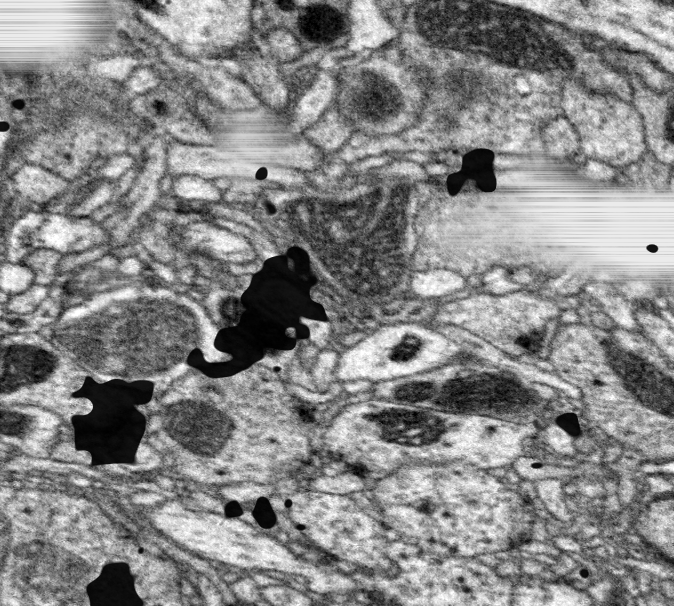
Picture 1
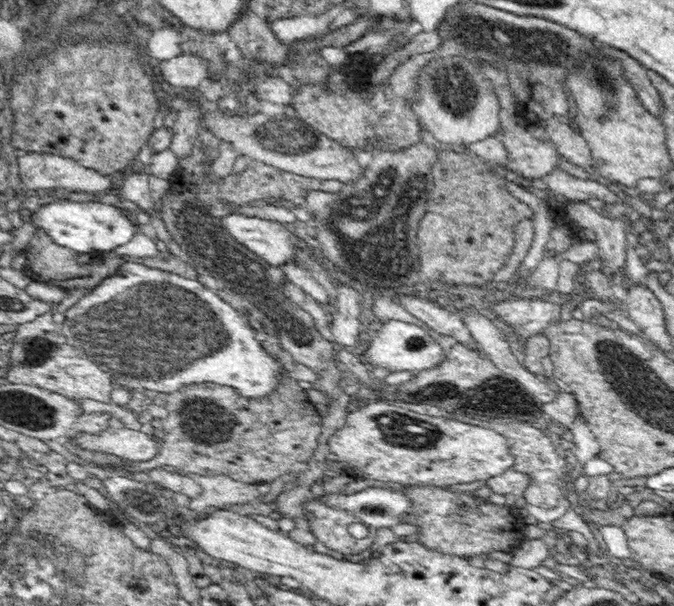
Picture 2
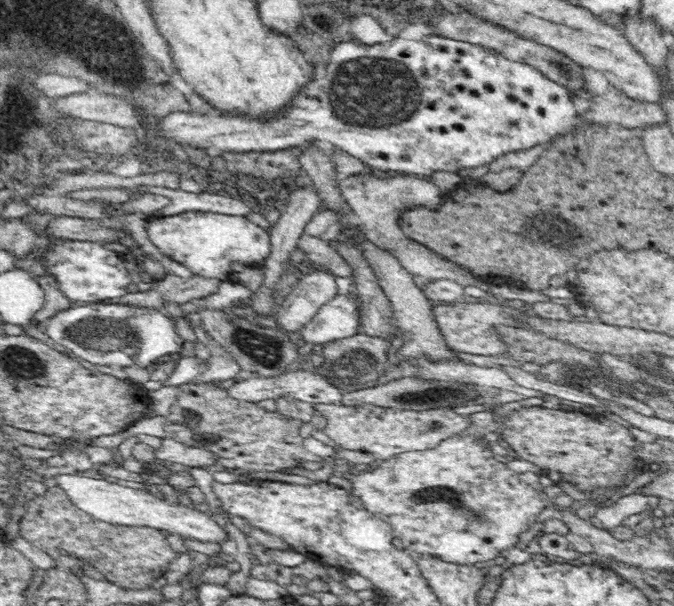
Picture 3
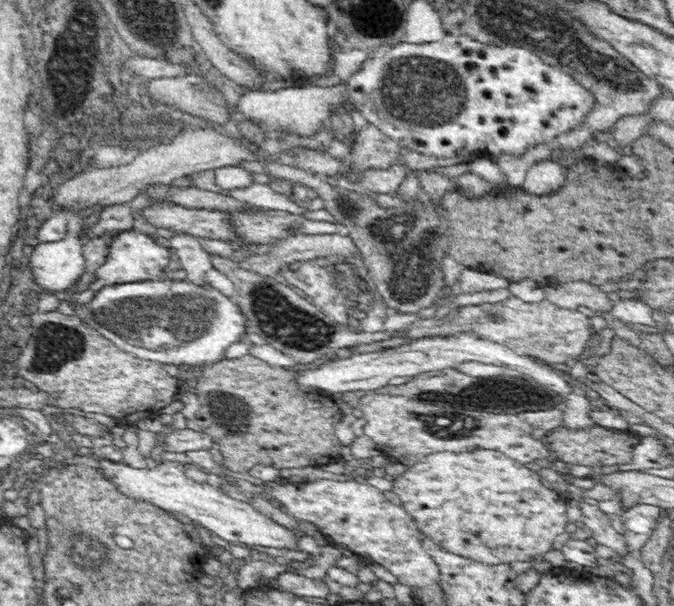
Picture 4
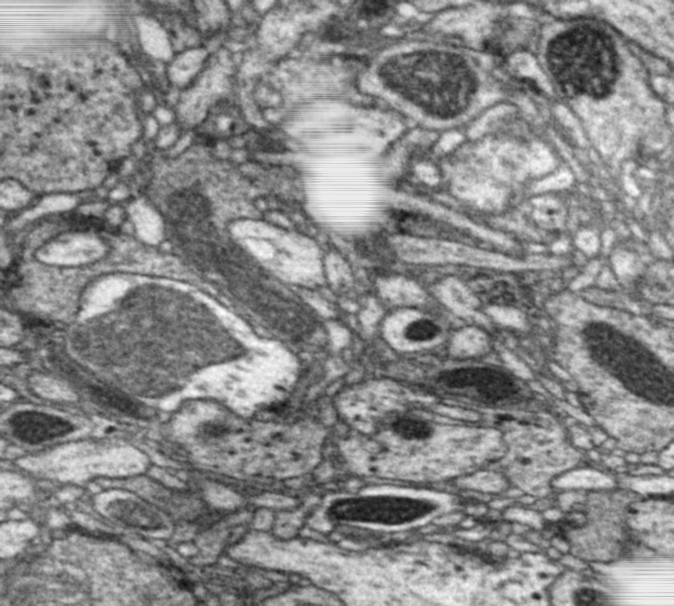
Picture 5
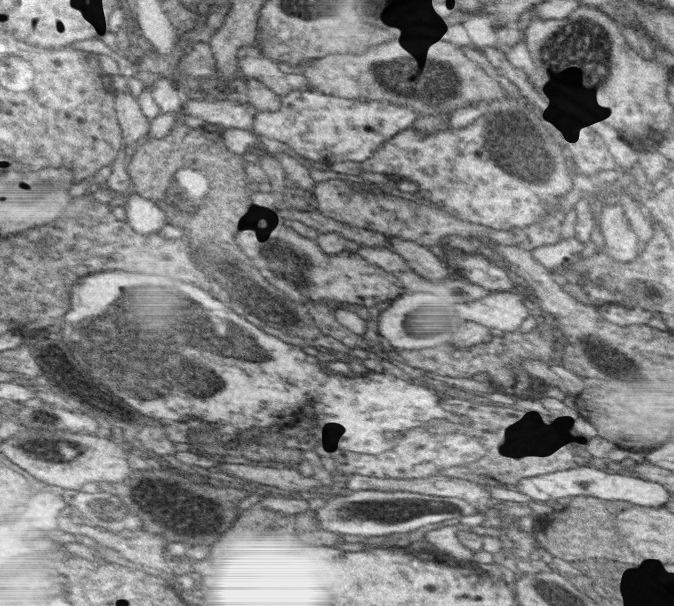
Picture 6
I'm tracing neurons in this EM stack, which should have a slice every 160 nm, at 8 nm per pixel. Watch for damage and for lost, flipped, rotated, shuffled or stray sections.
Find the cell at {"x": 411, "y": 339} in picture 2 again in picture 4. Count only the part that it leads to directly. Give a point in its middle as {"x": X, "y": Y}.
{"x": 367, "y": 372}

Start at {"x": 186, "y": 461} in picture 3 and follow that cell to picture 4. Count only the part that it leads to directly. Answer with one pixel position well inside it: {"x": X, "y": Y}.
{"x": 184, "y": 440}

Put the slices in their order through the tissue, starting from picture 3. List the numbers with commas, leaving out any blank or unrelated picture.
3, 4, 1, 2, 5, 6

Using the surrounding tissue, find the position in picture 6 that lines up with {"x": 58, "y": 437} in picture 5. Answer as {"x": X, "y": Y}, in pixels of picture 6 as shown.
{"x": 50, "y": 435}

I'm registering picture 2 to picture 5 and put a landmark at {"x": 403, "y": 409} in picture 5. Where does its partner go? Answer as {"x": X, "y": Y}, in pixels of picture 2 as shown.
{"x": 401, "y": 412}

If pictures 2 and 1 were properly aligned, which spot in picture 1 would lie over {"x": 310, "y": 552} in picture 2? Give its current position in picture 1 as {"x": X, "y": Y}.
{"x": 312, "y": 554}

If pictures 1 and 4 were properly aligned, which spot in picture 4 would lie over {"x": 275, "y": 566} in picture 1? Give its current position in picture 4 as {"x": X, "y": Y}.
{"x": 302, "y": 557}

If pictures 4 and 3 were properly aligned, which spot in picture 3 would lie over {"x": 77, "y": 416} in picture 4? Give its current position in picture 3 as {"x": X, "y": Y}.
{"x": 43, "y": 436}

